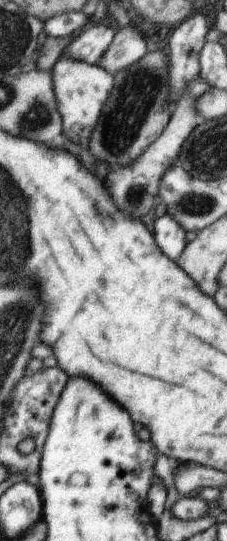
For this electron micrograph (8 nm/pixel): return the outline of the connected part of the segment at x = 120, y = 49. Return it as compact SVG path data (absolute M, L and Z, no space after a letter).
M134 27L118 29L112 44L95 66L114 75L142 60L146 56L146 51L146 43Z

